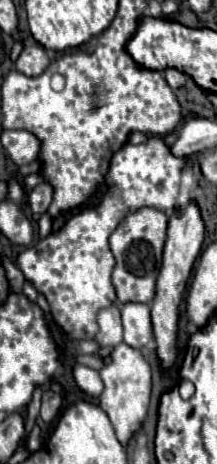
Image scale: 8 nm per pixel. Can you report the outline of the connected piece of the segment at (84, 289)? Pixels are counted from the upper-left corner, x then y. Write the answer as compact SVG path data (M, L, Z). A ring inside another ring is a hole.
M148 137L146 143L130 145L126 143L116 155L106 175L106 191L98 205L84 205L58 229L48 233L36 245L24 249L16 265L22 269L26 281L30 281L38 293L42 293L50 305L50 313L56 325L72 341L94 339L98 333L96 315L104 307L114 305L116 293L110 281L114 269L114 255L108 247L108 237L112 229L120 225L120 219L128 211L138 211L140 207L156 207L168 211L176 207L176 197L180 191L180 175L188 163L188 157L180 159L168 151L162 137ZM70 229L82 229L70 239Z

